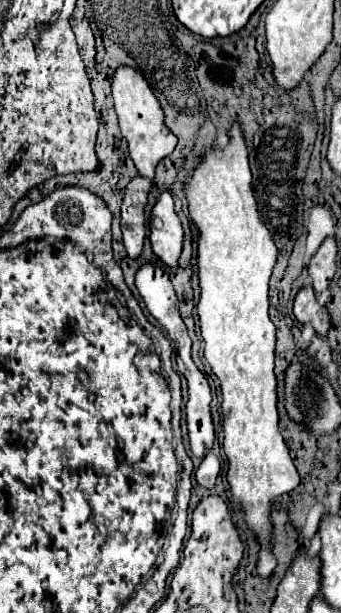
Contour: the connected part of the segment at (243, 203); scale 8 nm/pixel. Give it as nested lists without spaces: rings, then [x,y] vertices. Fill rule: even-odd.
[[[238,124],[230,130],[230,144],[224,148],[208,150],[192,178],[186,184],[186,198],[192,222],[200,230],[198,240],[198,266],[200,266],[200,332],[204,338],[204,360],[212,368],[214,376],[220,382],[222,392],[222,428],[224,428],[224,454],[228,456],[226,480],[230,484],[232,496],[240,502],[244,512],[244,522],[248,530],[256,536],[260,544],[256,574],[268,578],[276,568],[276,558],[272,554],[272,520],[270,510],[272,502],[294,490],[300,484],[298,470],[292,464],[288,446],[282,440],[278,430],[278,410],[276,410],[276,374],[274,374],[274,344],[276,328],[268,316],[268,280],[276,264],[278,248],[266,226],[260,222],[256,200],[252,192],[252,174],[248,168],[248,150],[242,140],[242,130]]]

